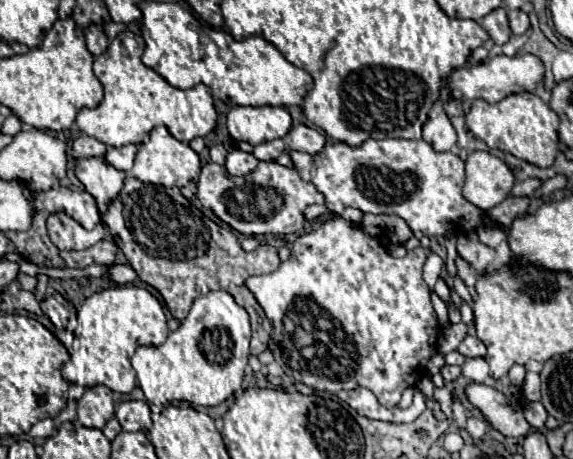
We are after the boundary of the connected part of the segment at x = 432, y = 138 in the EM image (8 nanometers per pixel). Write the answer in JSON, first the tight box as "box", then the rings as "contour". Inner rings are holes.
{"box":[422,102,456,152],"contour":[[[440,102],[434,104],[428,120],[422,126],[422,140],[428,142],[436,152],[448,152],[456,144],[456,132],[450,124]]]}

